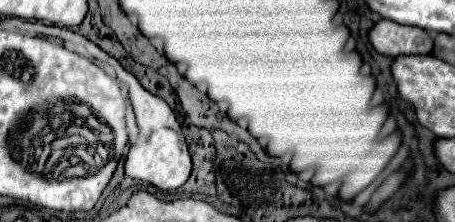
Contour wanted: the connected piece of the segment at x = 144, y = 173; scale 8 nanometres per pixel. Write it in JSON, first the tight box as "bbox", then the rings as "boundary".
{"bbox":[124,74,192,190],"boundary":[[[126,74],[126,84],[128,84],[130,102],[134,106],[136,122],[140,126],[140,134],[124,156],[124,174],[134,180],[158,186],[162,190],[174,190],[188,180],[190,170],[192,170],[190,152],[184,142],[180,124],[178,124],[172,108],[162,98],[144,90],[132,74]]]}

